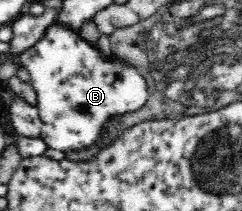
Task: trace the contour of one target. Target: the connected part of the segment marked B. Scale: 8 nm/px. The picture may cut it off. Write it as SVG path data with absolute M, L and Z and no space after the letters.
M54 20L46 32L42 35L42 38L38 39L38 42L19 54L20 56L20 66L26 68L28 73L30 73L30 84L35 90L37 103L35 107L38 109L38 114L40 119L42 119L42 128L41 128L41 138L46 142L48 148L52 150L61 150L70 155L79 155L82 150L85 148L90 148L93 144L96 144L100 138L101 134L105 130L106 123L115 119L116 117L122 118L126 113L136 112L141 110L145 106L145 102L149 100L149 89L148 85L145 82L145 76L137 70L137 67L132 66L129 62L121 60L121 58L116 58L113 54L105 55L97 47L96 42L88 42L85 38L82 38L78 32L70 30L63 22L59 20Z

